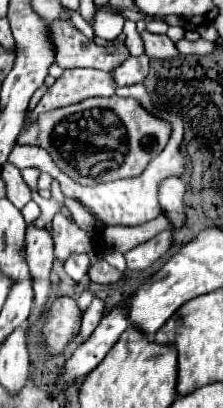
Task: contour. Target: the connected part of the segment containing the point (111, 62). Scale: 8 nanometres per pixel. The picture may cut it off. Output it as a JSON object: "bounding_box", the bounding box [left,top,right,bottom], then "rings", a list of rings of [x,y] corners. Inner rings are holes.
{"bounding_box":[50,19,128,71],"rings":[[[54,19],[50,25],[50,41],[54,43],[54,63],[62,69],[92,67],[112,71],[126,57],[128,51],[122,43],[96,45],[84,33],[70,25],[66,19]]]}

